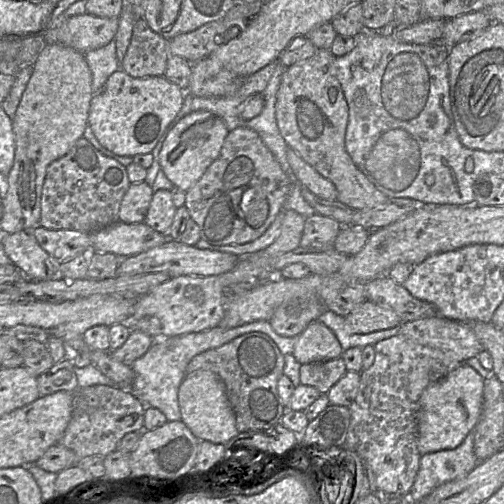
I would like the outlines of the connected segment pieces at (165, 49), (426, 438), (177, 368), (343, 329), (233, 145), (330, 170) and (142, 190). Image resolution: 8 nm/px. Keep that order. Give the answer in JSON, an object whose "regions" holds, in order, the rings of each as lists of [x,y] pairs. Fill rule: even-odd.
{"regions":[[[[137,18],[121,69],[135,78],[162,76],[169,58],[169,40],[154,32],[145,19]]],[[[463,363],[424,389],[417,411],[417,446],[422,456],[457,448],[474,429],[482,411],[484,380],[475,369]]],[[[260,320],[230,329],[217,326],[197,333],[187,333],[171,337],[156,337],[148,351],[130,364],[135,374],[133,384],[129,389],[130,393],[142,403],[160,410],[166,416],[167,421],[181,420],[178,392],[186,376],[186,368],[191,359],[204,351],[218,348],[238,336],[251,332],[264,333],[274,341],[280,352],[284,355],[283,374],[292,381],[295,387],[301,385],[299,375],[301,364],[292,354],[299,335],[293,337],[281,336],[274,331],[270,321]]],[[[329,310],[322,314],[317,321],[331,329],[338,339],[343,352],[352,347],[364,348],[367,345],[374,346],[381,340],[399,334],[402,326],[401,323],[393,328],[375,331],[369,334],[353,334],[350,326],[345,321],[345,317]]],[[[247,127],[229,131],[218,157],[186,191],[184,206],[197,223],[201,239],[217,246],[252,242],[284,209],[293,177],[276,160],[259,134]]],[[[317,48],[316,52],[313,56],[308,59],[301,60],[296,62],[288,67],[286,67],[284,74],[282,76],[280,86],[277,91],[276,95],[276,104],[275,104],[275,114],[276,114],[276,121],[279,128],[279,131],[283,138],[285,139],[287,145],[294,149],[298,155],[309,165],[311,165],[318,173],[320,173],[323,177],[330,180],[336,187],[338,192],[337,201],[345,204],[346,206],[354,209],[354,210],[364,210],[364,209],[371,209],[375,208],[379,205],[386,203],[389,199],[396,199],[396,198],[388,198],[385,194],[379,191],[369,180],[368,178],[362,173],[362,171],[354,164],[350,155],[346,151],[345,148],[345,135],[346,129],[348,124],[349,118],[349,107],[347,101],[345,99],[344,92],[342,90],[341,84],[336,75],[335,69],[335,58],[336,56],[332,54],[330,49],[320,49]]],[[[146,181],[131,183],[120,204],[119,220],[126,224],[143,222],[153,193]]]]}

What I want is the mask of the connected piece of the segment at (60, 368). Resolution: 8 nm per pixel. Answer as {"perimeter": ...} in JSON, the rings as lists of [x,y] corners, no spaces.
{"perimeter":[[[64,359],[38,376],[37,384],[40,397],[52,395],[59,391],[75,392],[78,389],[75,369],[73,362]]]}

